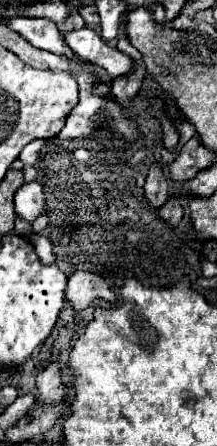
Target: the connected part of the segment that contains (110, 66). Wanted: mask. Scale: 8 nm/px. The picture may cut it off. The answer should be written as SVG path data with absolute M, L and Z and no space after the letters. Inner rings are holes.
M90 28L64 32L64 42L66 42L68 48L72 48L72 52L76 52L78 58L102 66L104 70L108 70L108 74L112 78L128 74L134 68L132 60L126 54L122 54L118 48L110 48Z

